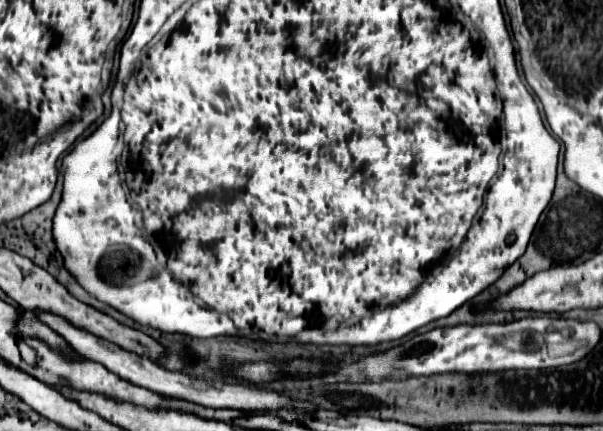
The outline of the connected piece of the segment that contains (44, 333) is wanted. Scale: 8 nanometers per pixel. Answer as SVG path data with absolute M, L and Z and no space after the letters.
M24 312L22 318L20 318L20 322L18 322L18 328L20 328L20 332L26 334L26 336L38 336L38 338L46 340L48 344L52 344L52 346L56 346L56 348L62 348L62 350L68 350L70 354L74 354L74 352L68 348L68 344L66 344L56 332L52 332L50 328L46 328L44 324L40 324L40 322L36 320L34 312Z

